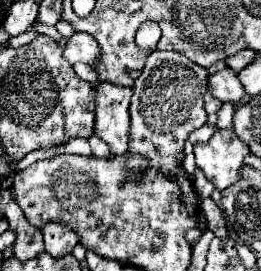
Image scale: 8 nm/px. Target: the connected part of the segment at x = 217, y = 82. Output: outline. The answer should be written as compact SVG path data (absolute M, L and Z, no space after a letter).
M223 69L209 77L209 85L213 89L213 95L219 101L235 101L239 103L245 99L245 89L239 81L239 73L233 73L233 69Z

